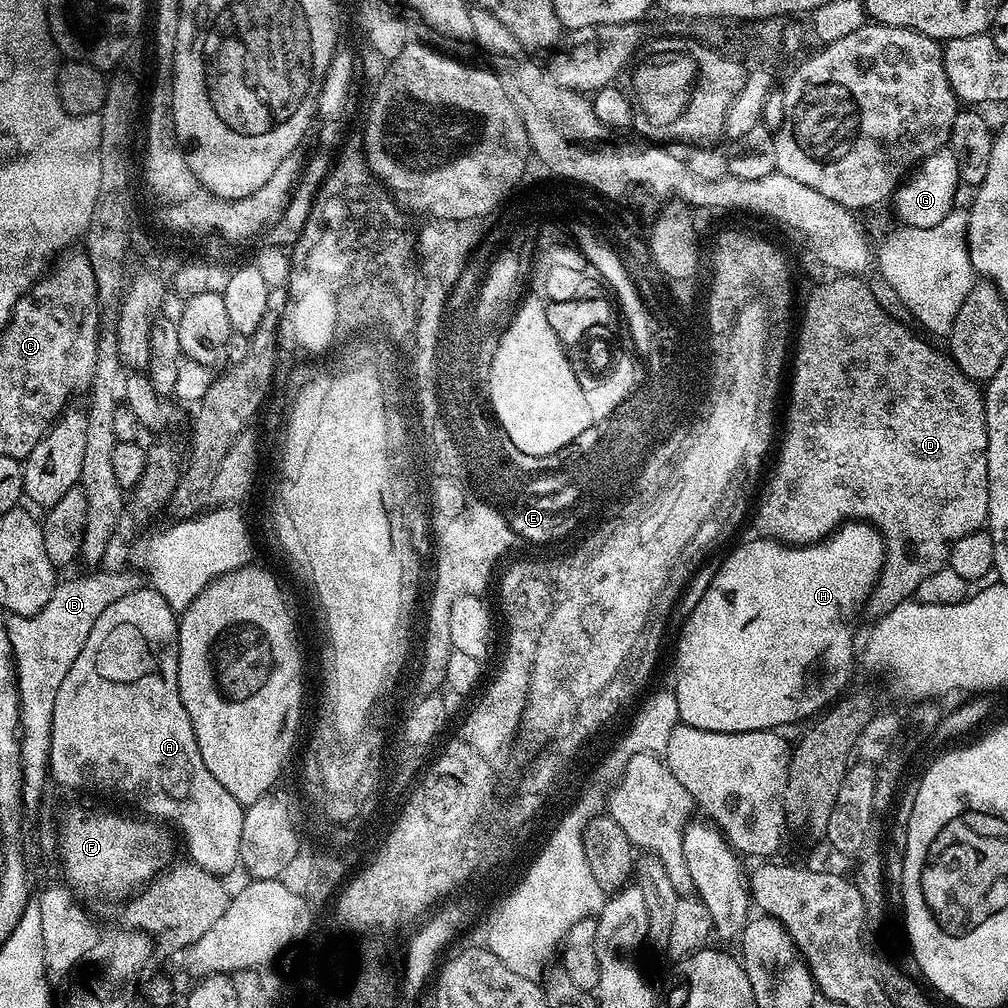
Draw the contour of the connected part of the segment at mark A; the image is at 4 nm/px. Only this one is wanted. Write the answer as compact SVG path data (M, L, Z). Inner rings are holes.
M143 586L138 590L134 590L133 593L126 594L125 597L118 598L116 602L106 607L106 610L102 611L102 614L98 615L98 620L94 622L93 629L90 630L89 637L86 638L86 644L82 646L82 650L78 653L78 658L74 660L74 664L70 666L70 670L66 673L66 678L63 679L60 688L58 688L58 699L54 703L53 714L53 728L52 737L50 738L50 748L48 752L48 766L50 769L50 776L53 781L55 779L64 788L73 788L74 791L80 792L84 787L97 788L100 792L113 792L116 796L125 796L134 807L137 808L137 813L143 814L145 817L151 818L156 822L163 822L165 825L177 828L178 831L184 835L184 840L188 843L187 855L190 857L192 863L202 866L207 872L212 872L215 876L221 878L227 877L227 872L232 872L235 868L238 868L240 861L239 844L242 842L242 822L245 811L245 805L238 802L238 798L234 798L234 794L230 794L230 790L226 790L226 786L222 786L222 782L218 782L218 778L214 778L214 774L210 774L210 770L206 770L206 762L202 762L202 750L198 750L198 738L194 738L194 726L190 726L190 714L186 714L186 706L182 706L182 698L180 697L180 691L178 690L178 642L180 641L180 625L178 623L177 613L166 602L166 598L162 598L162 594L158 594L155 588L151 586Z

